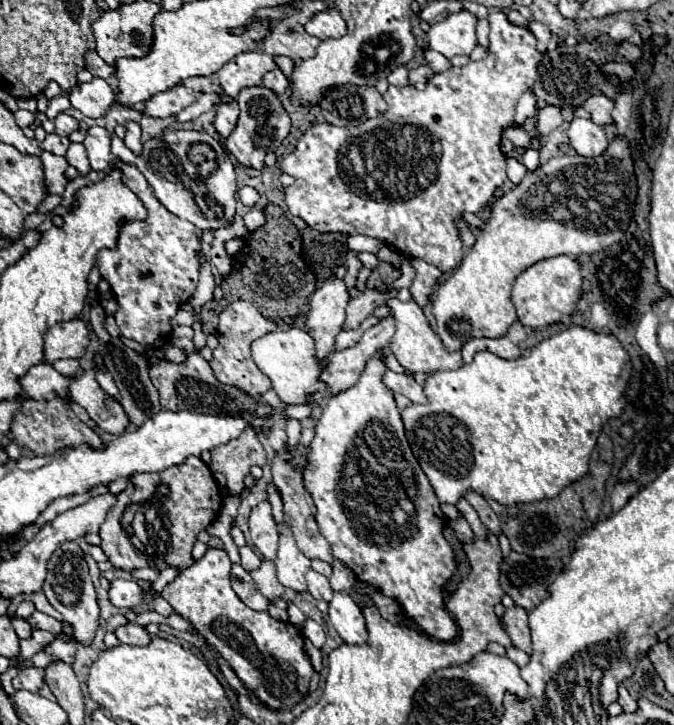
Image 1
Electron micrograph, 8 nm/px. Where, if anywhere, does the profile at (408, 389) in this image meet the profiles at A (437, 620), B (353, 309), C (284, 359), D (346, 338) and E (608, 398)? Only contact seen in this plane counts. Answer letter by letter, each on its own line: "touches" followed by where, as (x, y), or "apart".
A: touches (384, 383)
B: apart
C: apart
D: apart
E: touches (425, 397)

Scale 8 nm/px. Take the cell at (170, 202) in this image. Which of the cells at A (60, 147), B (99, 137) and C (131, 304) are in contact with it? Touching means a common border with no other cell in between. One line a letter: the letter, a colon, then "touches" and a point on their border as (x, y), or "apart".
A: apart
B: touches (110, 147)
C: touches (155, 194)

